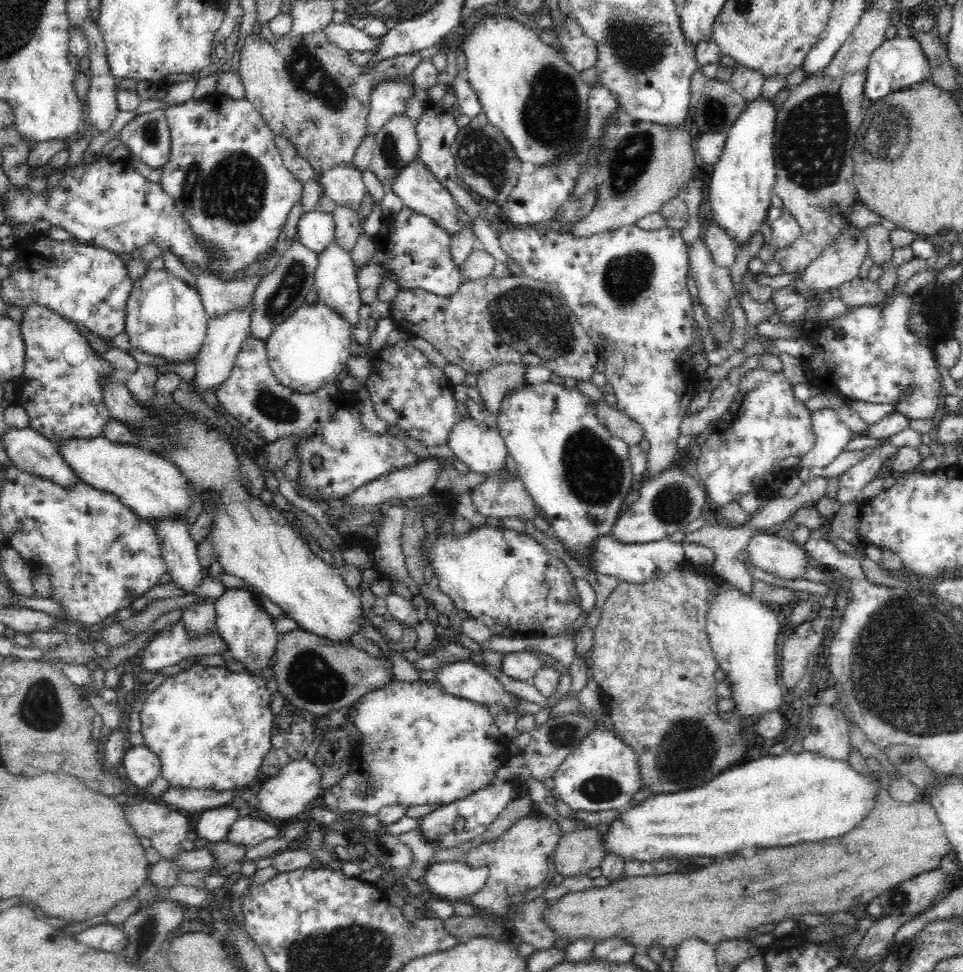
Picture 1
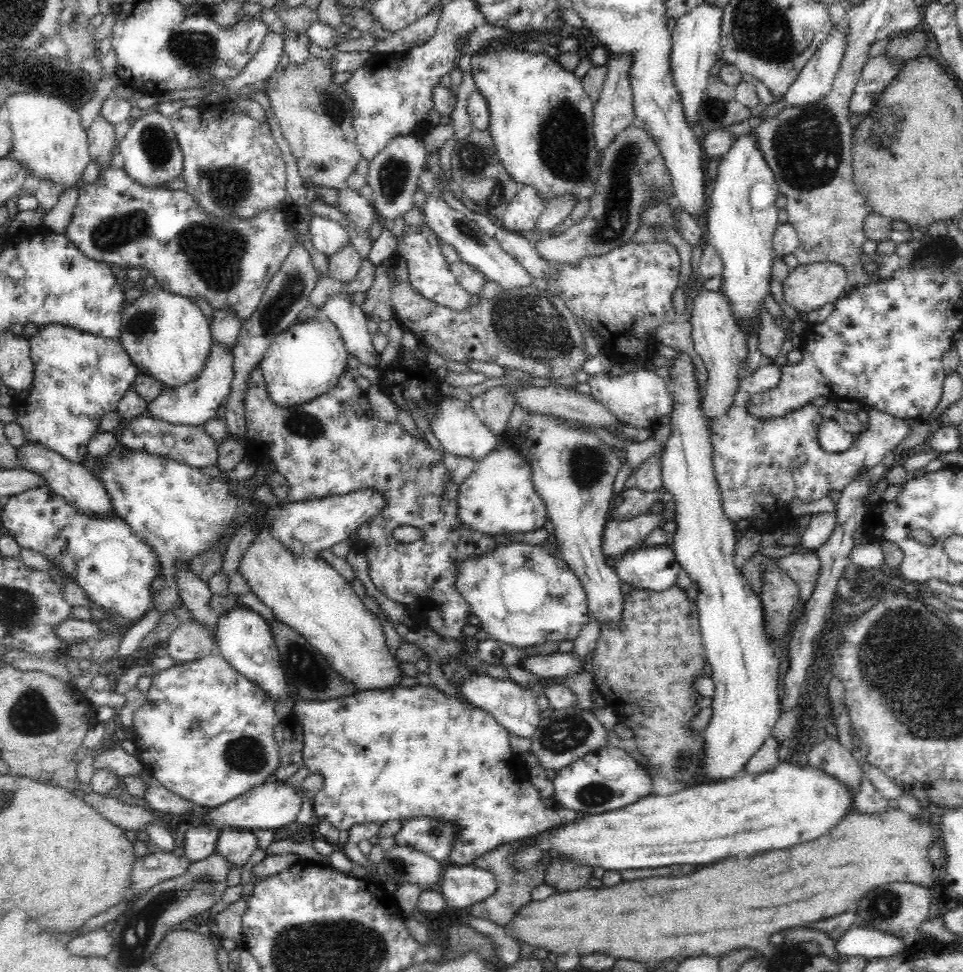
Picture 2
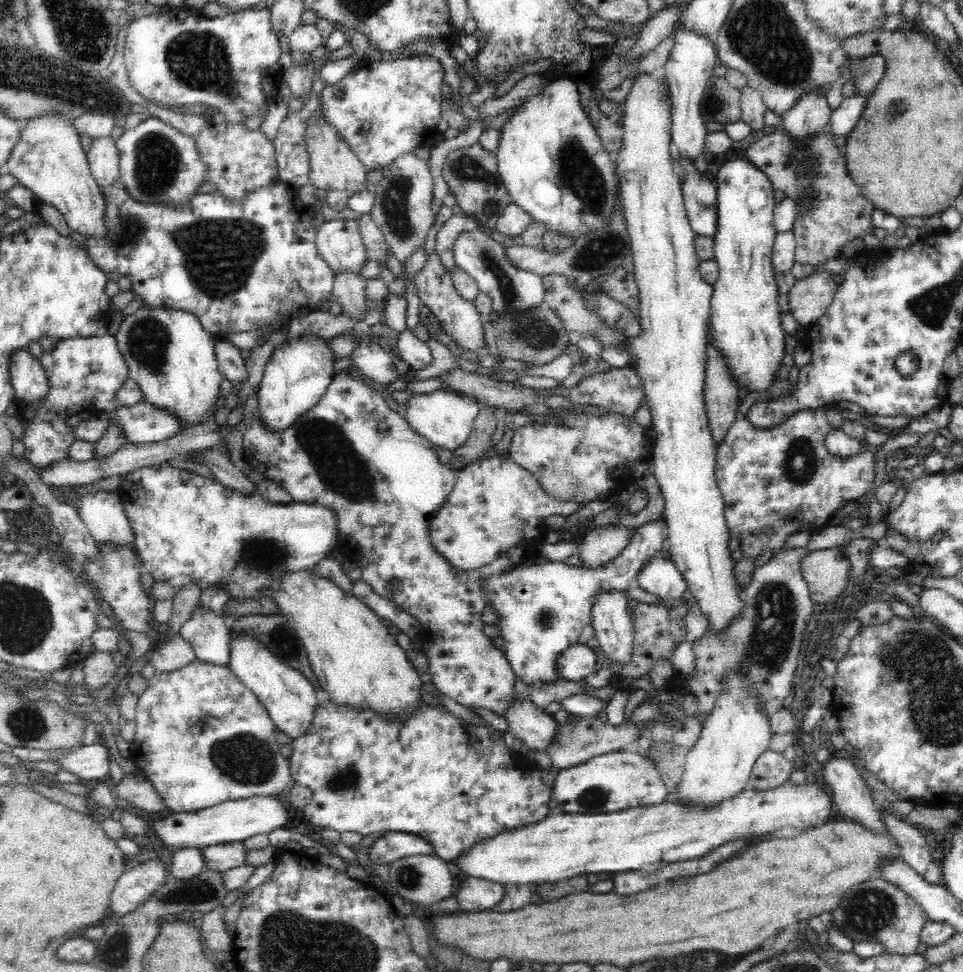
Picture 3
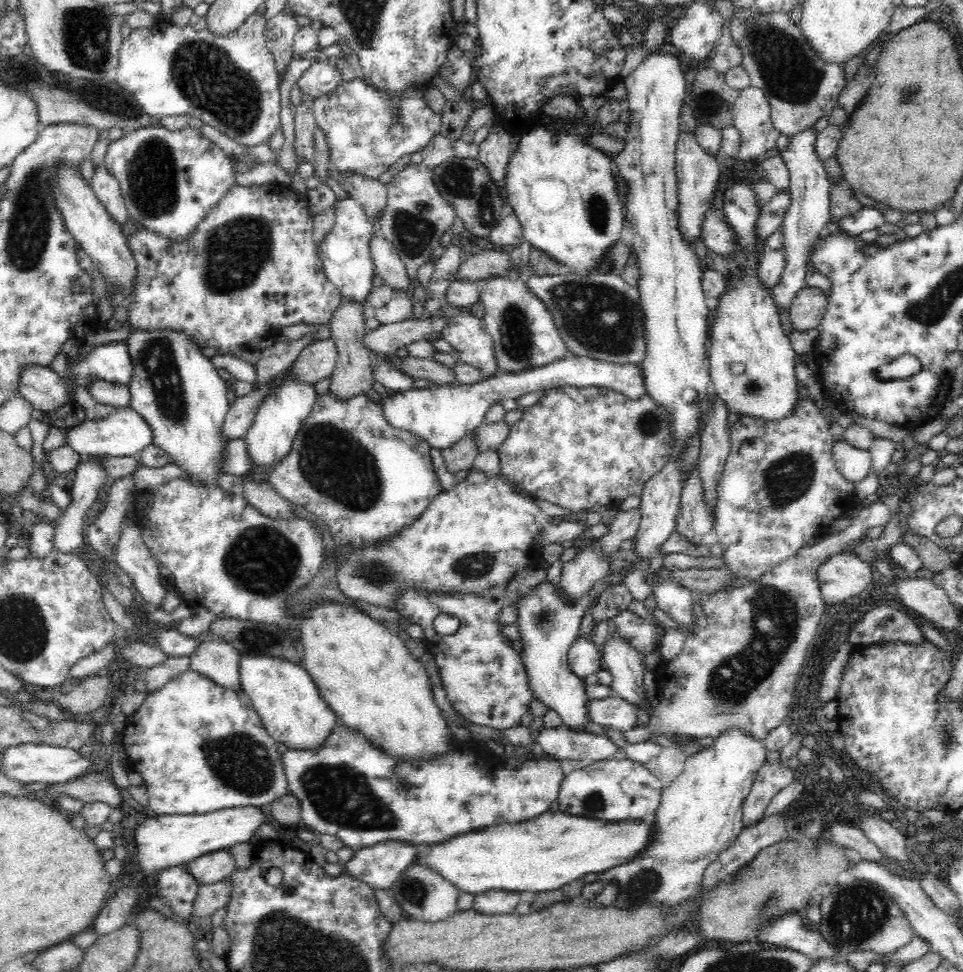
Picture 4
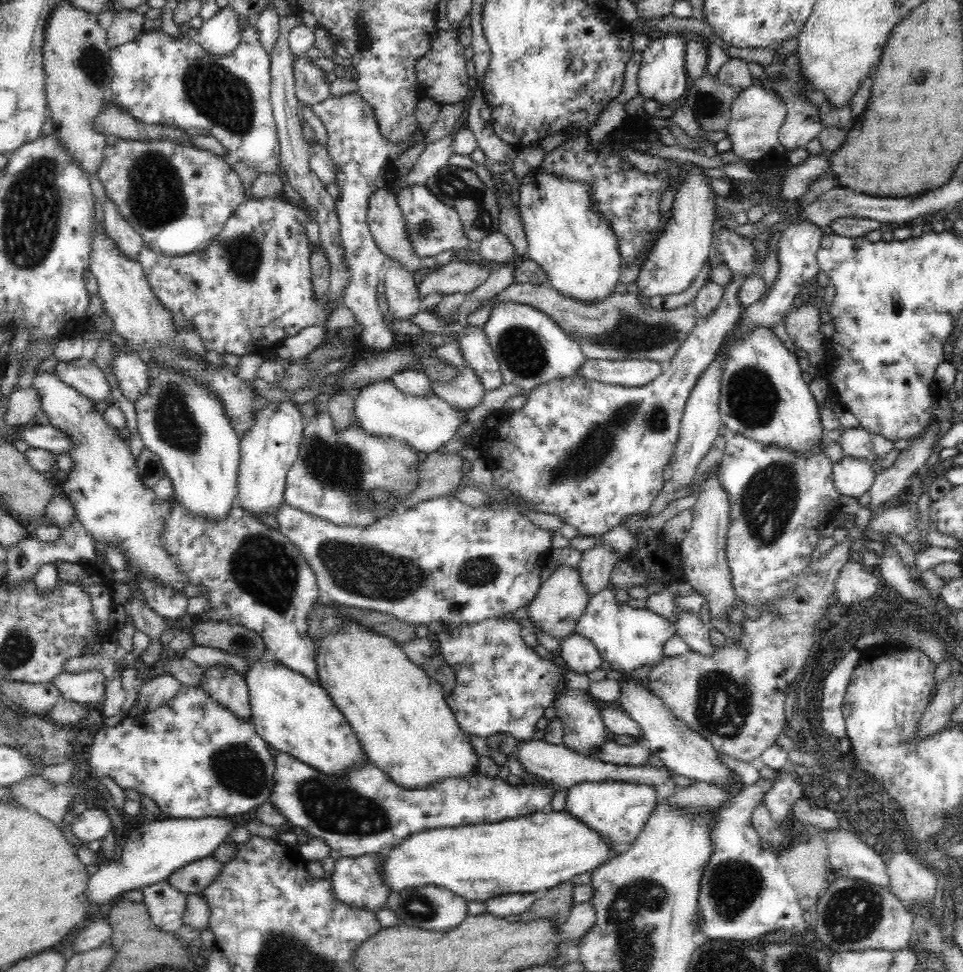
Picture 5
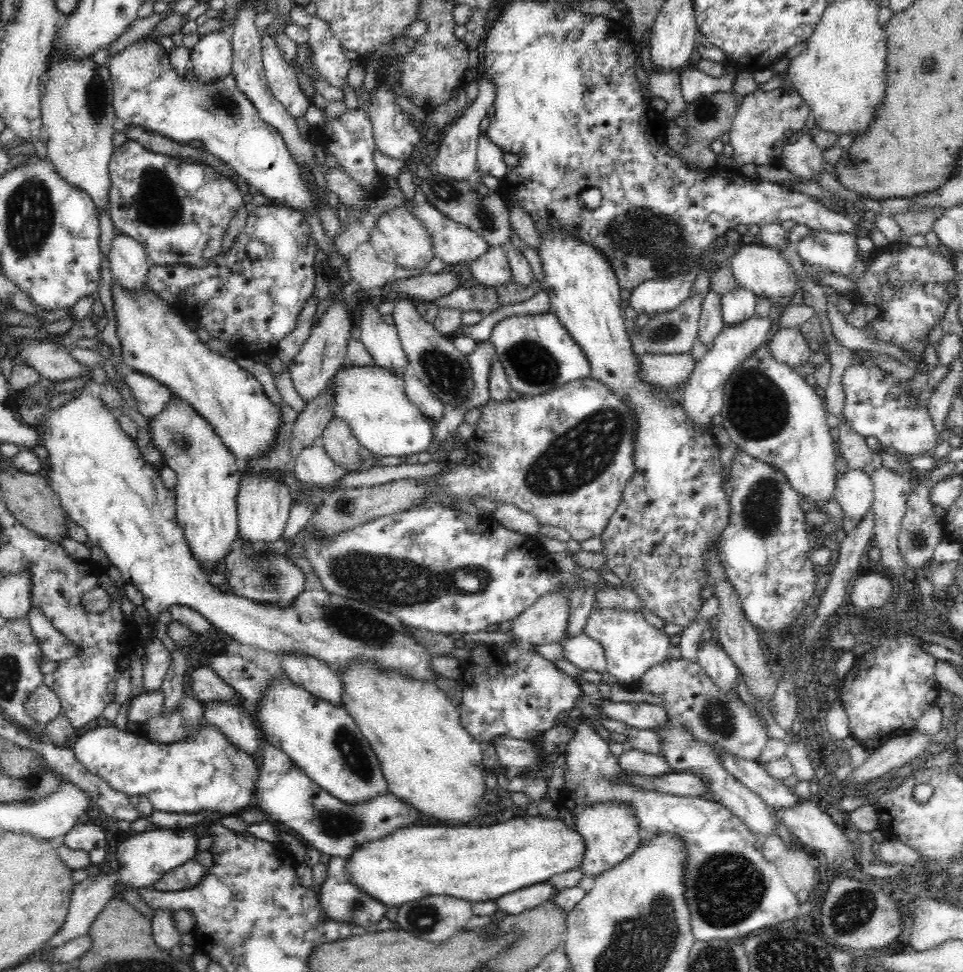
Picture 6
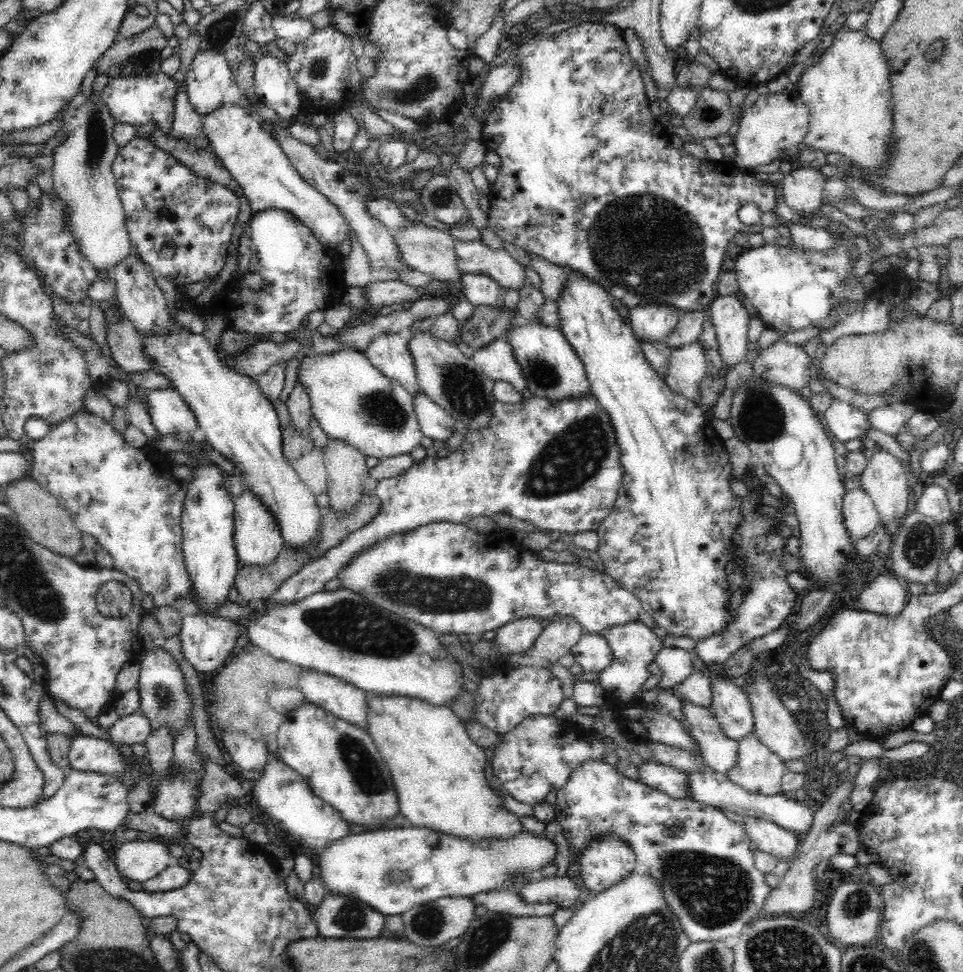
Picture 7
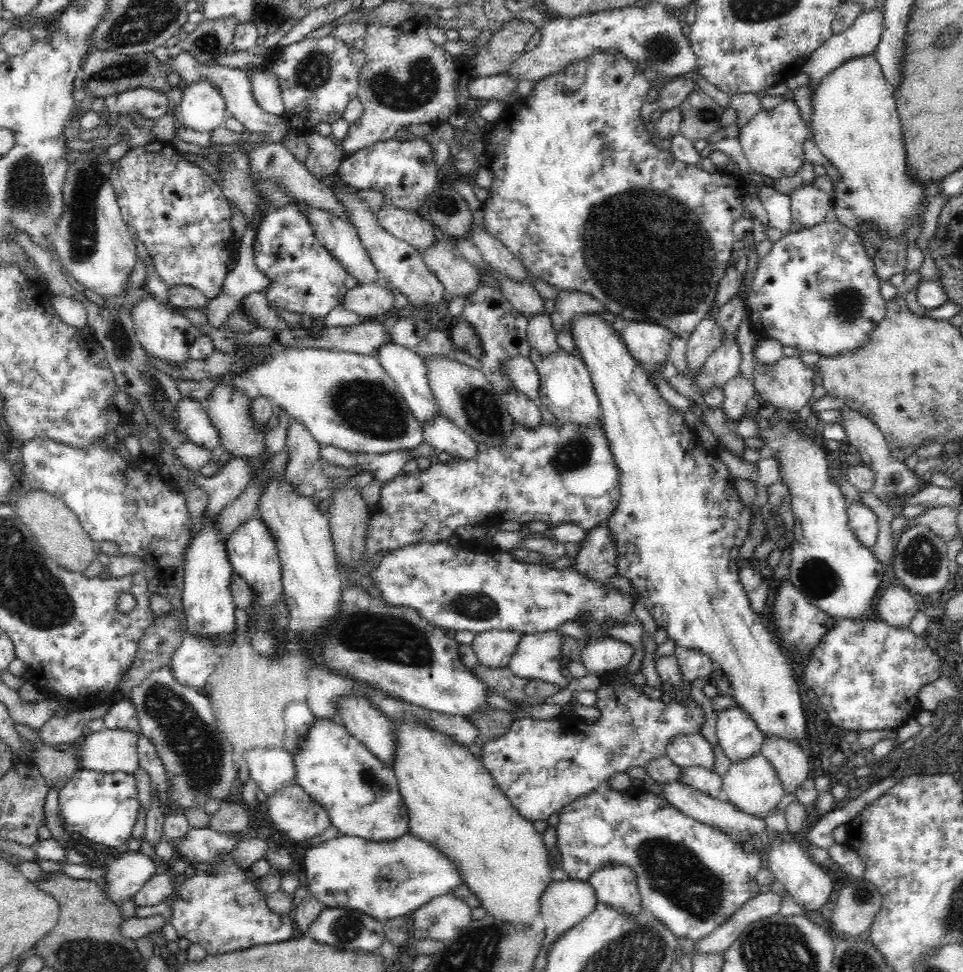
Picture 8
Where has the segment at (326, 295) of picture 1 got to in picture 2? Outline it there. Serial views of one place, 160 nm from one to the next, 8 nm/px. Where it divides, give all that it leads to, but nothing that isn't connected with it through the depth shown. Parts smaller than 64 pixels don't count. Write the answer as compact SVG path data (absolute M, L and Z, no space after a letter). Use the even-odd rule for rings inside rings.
M333 295L323 307L320 316L338 329L347 355L356 357L363 365L380 371L380 356L373 346L373 335L368 331L368 317L360 306L350 303L348 295Z

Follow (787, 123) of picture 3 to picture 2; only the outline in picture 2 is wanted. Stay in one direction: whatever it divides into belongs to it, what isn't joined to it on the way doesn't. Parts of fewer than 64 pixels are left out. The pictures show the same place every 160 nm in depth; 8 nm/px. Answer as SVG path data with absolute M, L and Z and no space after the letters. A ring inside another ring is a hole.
M833 27L820 48L810 57L798 78L784 96L790 107L805 107L817 103L831 91L839 64L843 59L844 36L847 27Z

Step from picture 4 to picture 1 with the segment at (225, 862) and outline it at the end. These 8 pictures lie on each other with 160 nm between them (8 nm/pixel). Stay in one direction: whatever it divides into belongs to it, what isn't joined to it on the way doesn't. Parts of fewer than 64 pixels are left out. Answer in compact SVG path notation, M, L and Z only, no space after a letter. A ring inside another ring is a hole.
M246 816L246 818L238 818L233 822L226 836L226 842L251 849L263 843L264 840L275 838L279 835L279 831L270 821L258 821L252 816Z

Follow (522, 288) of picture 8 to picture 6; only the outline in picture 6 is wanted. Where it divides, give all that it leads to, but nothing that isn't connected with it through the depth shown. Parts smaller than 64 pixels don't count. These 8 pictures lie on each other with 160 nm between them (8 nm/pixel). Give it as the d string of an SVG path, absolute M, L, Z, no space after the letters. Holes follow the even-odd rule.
M419 188L413 198L416 204L413 215L422 222L422 226L432 237L434 254L444 264L469 264L489 251L487 240L436 210L432 203L426 201Z

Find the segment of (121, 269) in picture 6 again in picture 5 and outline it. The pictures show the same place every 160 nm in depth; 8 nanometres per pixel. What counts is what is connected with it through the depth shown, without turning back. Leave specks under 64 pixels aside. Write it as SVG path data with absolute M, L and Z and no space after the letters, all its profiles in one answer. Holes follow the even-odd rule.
M110 199L103 206L103 211L105 232L109 239L126 257L136 261L143 247L142 237L124 220Z

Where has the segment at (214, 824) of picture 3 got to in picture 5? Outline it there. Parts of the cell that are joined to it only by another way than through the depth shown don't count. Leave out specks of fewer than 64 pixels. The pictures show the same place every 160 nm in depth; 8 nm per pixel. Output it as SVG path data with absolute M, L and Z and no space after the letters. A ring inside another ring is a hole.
M158 818L158 822L146 823L134 830L126 840L116 863L99 866L98 872L90 875L85 896L89 907L112 904L123 892L148 888L166 881L179 868L196 860L211 857L212 852L226 840L228 832L236 826L234 818Z

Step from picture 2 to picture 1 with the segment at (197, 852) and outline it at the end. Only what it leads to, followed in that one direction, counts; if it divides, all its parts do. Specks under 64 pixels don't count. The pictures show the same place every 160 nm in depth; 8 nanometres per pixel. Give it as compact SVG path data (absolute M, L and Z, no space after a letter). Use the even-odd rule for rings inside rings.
M222 806L203 811L200 819L194 824L198 839L218 844L228 835L234 821L238 819L236 808Z

